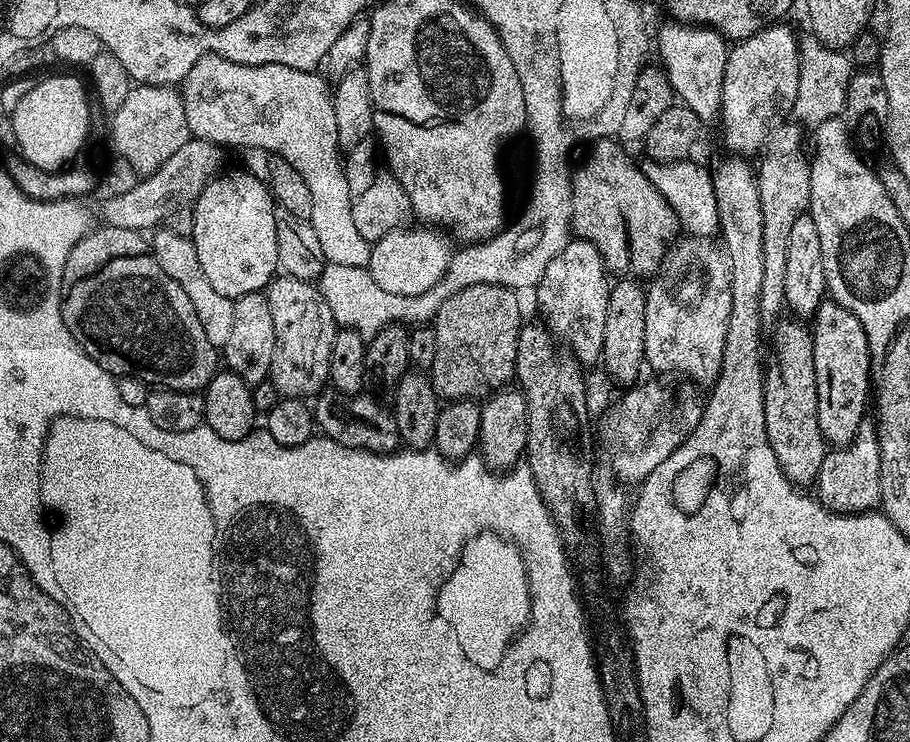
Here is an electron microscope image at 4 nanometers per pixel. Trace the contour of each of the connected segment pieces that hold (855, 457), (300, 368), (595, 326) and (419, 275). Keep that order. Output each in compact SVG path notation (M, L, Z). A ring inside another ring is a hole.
M865 422L858 426L858 434L854 434L850 443L825 451L816 475L814 495L829 512L870 512L881 507L881 474L880 439L875 423Z
M287 274L277 275L268 285L266 295L274 318L276 339L270 377L272 385L284 398L315 397L329 383L330 350L338 331L334 314L330 314L330 306L326 306L326 298L322 298L315 283Z
M579 238L569 239L568 244L558 254L554 254L550 266L546 266L546 274L536 284L534 295L540 307L539 319L543 321L549 332L568 352L580 361L581 365L589 366L602 357L602 334L606 330L606 302L610 287L610 273L604 266L602 254L590 242Z
M428 226L395 228L372 244L368 273L389 294L417 296L426 294L444 275L452 261L453 249L443 240L439 231Z

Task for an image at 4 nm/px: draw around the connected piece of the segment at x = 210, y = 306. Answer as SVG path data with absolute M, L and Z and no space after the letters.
M164 226L153 231L151 236L150 251L158 266L162 266L162 270L166 270L166 274L170 274L170 278L174 278L174 282L178 282L182 290L186 290L186 295L194 305L194 314L198 314L198 322L202 322L202 331L206 334L206 338L210 338L210 346L223 350L230 339L234 322L233 297L218 294L218 290L214 290L213 284L206 279L206 273L202 271L202 262L198 262L198 250L194 250L191 235L176 233L169 226Z

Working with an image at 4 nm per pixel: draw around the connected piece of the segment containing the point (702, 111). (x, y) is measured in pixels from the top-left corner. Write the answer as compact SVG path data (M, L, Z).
M667 22L660 28L660 33L655 33L654 48L660 51L659 63L668 76L668 81L673 93L678 97L679 103L685 108L694 110L698 118L705 122L715 121L720 114L720 103L722 102L722 78L726 70L726 58L730 47L729 41L725 40L719 32L712 28L706 28L697 24L686 24L683 22Z

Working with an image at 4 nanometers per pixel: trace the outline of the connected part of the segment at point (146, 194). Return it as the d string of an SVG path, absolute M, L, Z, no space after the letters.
M190 138L186 146L182 146L182 150L178 150L162 166L158 166L158 170L137 179L134 190L108 196L104 204L103 223L109 228L129 228L138 233L143 233L144 228L152 230L163 225L172 211L195 205L202 190L206 190L208 183L219 176L225 167L224 152L225 149L219 144Z

